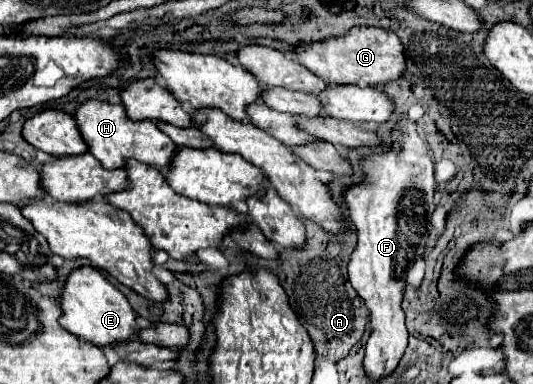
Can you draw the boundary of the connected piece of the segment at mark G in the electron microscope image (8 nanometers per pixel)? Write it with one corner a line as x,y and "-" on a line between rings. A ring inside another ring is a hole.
351,27
345,35
329,37
315,43
301,41
293,47
289,55
327,83
365,81
367,85
377,85
377,83
383,85
405,71
403,45
399,37
395,33
375,29
375,27

